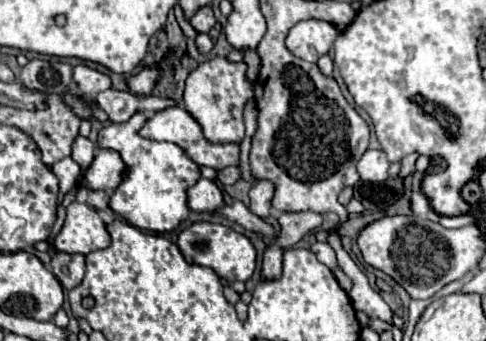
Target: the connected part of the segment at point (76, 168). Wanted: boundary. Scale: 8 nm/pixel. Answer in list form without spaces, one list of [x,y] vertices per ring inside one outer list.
[[[66,157],[52,165],[52,173],[60,179],[60,195],[66,195],[80,175],[80,165],[72,157]]]

